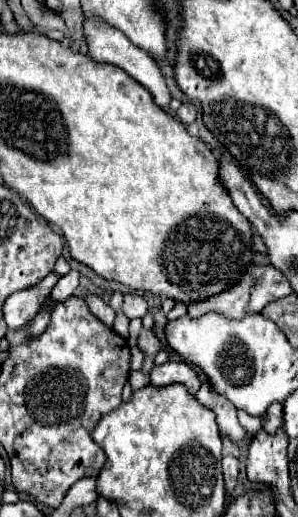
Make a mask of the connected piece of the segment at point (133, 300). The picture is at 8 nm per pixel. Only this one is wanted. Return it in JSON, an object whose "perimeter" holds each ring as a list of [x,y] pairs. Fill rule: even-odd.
{"perimeter":[[[125,293],[125,299],[123,299],[123,307],[121,311],[133,319],[133,317],[143,317],[147,313],[147,303],[141,295],[133,295],[133,293]]]}

